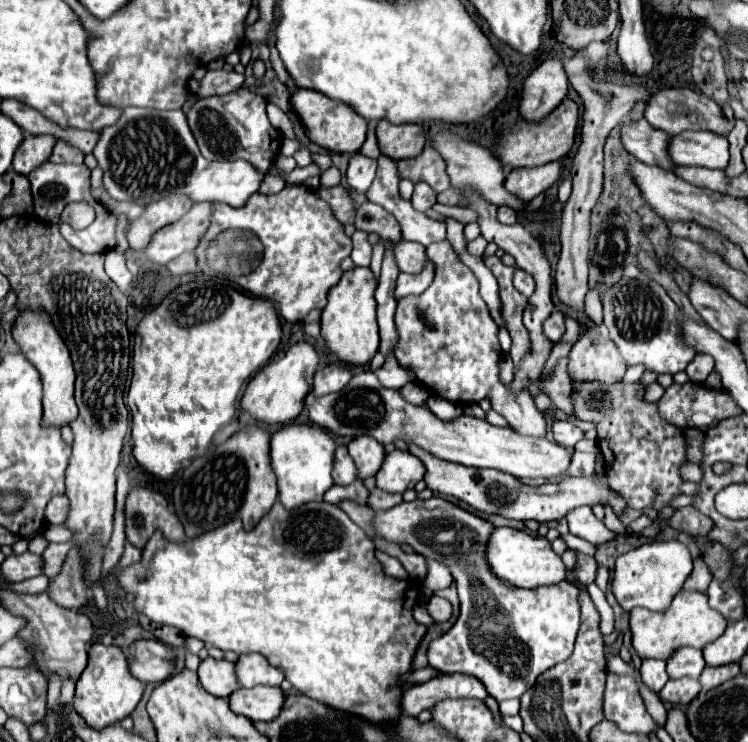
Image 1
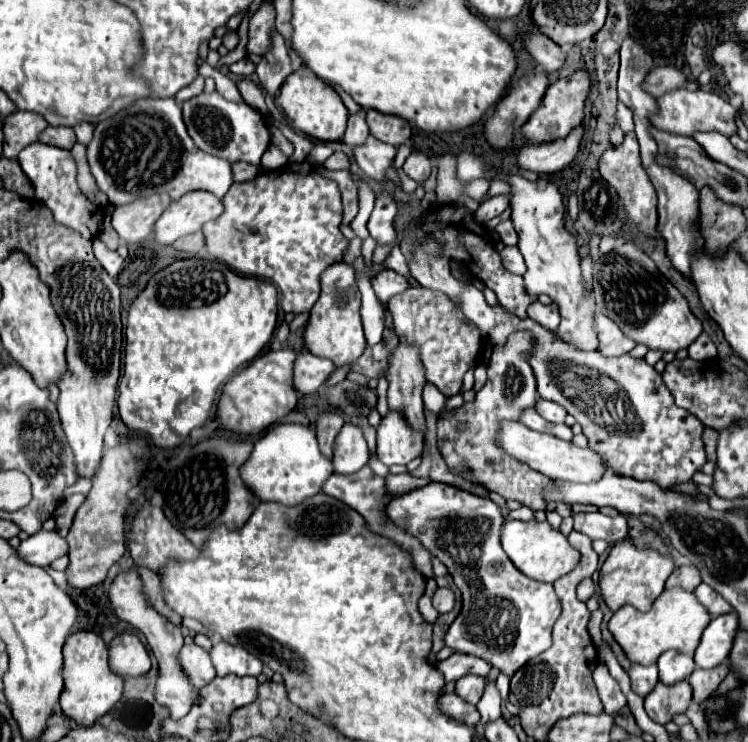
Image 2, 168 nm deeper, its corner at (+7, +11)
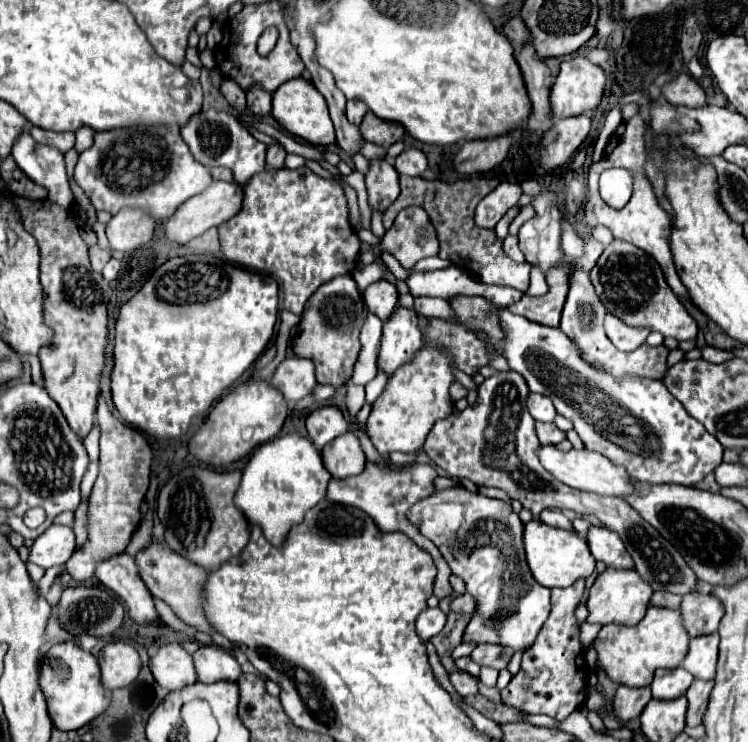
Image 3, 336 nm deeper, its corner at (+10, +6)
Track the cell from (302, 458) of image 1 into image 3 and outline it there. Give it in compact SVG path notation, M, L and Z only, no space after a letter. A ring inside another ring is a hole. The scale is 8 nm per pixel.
M299 434L277 436L253 452L251 460L243 468L241 484L235 494L237 508L249 518L249 524L257 522L263 528L265 538L273 544L281 544L289 528L301 522L303 514L325 498L327 484L331 480L329 470L323 466L321 454L307 438Z

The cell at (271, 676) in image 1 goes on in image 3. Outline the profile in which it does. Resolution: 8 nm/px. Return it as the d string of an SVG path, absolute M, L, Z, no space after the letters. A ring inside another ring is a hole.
M201 646L193 654L197 678L203 684L213 684L221 680L235 682L241 676L241 666L237 658L219 646Z

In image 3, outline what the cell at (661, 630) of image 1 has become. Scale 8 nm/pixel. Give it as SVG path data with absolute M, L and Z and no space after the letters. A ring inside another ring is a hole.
M649 606L645 618L637 626L603 626L597 638L593 640L593 646L599 652L597 662L605 668L607 676L613 682L625 686L649 686L657 668L673 670L681 666L689 652L689 640L691 638L683 626L681 610Z

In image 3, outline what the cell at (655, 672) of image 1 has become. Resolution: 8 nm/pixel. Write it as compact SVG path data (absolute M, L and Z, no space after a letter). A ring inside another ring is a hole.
M619 686L615 700L613 700L613 714L623 718L623 720L637 718L649 700L651 700L651 688L649 686L641 686L641 688Z

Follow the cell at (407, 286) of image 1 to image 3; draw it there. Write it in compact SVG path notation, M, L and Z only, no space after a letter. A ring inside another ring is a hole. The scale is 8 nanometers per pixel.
M387 280L373 282L373 286L367 286L367 290L363 292L365 306L369 308L369 312L379 316L381 320L387 320L391 316L391 312L395 310L397 298L399 298L399 292L397 292L395 284L387 282Z

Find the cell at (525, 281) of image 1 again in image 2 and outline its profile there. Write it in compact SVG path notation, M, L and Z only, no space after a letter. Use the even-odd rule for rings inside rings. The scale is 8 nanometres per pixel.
M504 247L502 249L502 265L512 271L512 273L518 273L518 275L524 275L526 273L526 265L524 265L524 257L522 253L518 251L518 247Z

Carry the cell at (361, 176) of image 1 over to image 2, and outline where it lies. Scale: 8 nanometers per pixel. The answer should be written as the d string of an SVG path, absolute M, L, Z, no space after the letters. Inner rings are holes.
M360 109L356 115L350 115L348 117L348 129L342 137L342 141L348 145L348 147L356 147L356 145L362 145L368 137L368 125L366 125L366 111Z

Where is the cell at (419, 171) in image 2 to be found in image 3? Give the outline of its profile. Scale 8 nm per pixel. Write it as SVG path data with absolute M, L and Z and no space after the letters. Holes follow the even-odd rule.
M409 148L397 156L395 170L405 176L423 176L423 172L427 170L427 158L421 150Z

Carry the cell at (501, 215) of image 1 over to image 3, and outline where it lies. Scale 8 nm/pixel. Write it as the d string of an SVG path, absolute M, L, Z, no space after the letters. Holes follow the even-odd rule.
M501 182L493 192L489 192L475 210L475 222L481 228L495 228L495 224L505 216L509 208L513 208L521 196L521 188L517 184Z

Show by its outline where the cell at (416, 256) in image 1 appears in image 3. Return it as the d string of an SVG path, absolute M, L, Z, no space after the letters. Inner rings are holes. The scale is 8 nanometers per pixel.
M507 308L495 314L505 334L501 348L509 368L525 378L531 392L553 400L557 412L573 422L587 450L595 450L617 466L623 466L629 478L637 482L693 486L721 464L723 446L719 440L687 414L661 380L633 374L615 378L587 362L559 328L529 322Z

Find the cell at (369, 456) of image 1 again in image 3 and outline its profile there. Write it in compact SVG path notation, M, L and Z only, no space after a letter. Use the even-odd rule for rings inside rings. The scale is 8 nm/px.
M351 430L329 442L321 456L325 468L331 472L333 478L355 476L361 474L361 470L365 468L365 454L361 450L359 438Z

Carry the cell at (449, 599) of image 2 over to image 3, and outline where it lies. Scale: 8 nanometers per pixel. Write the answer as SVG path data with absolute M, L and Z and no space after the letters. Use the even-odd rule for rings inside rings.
M461 594L461 596L455 596L453 600L451 600L451 612L473 612L473 606L475 606L475 602L473 602L473 598L469 598L469 594Z

